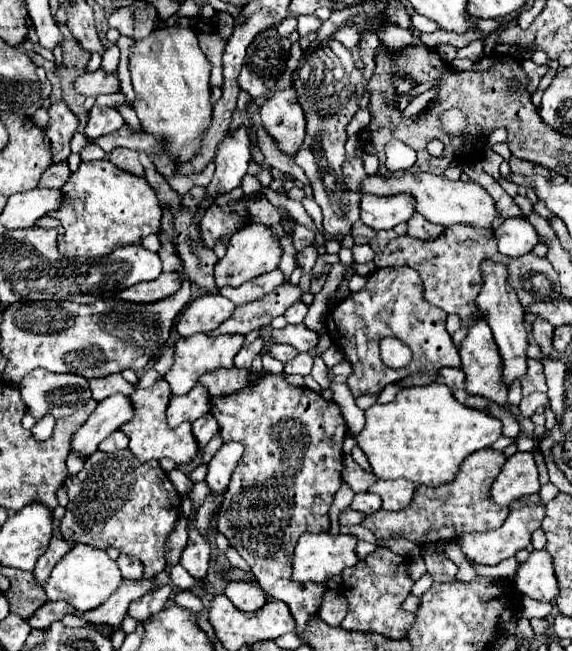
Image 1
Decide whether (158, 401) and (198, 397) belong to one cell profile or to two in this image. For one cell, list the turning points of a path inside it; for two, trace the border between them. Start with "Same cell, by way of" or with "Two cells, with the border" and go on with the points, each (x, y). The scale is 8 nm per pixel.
Two cells, with the border (171, 396), (166, 411), (168, 425), (172, 429), (175, 429), (176, 427), (179, 427), (182, 423), (185, 422), (192, 424)

